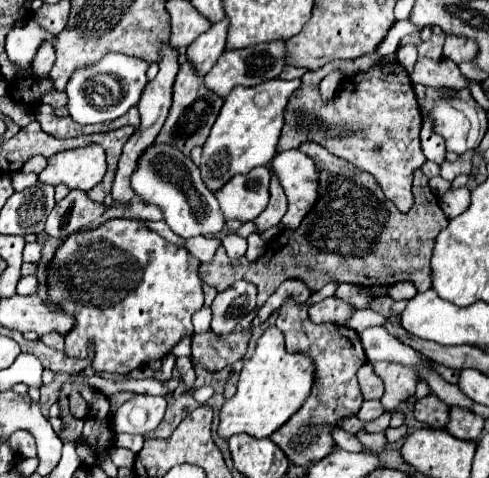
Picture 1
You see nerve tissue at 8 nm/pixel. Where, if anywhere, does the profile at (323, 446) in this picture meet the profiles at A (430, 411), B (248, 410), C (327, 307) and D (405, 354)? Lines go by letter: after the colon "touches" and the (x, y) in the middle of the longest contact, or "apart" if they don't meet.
A: apart
B: touches (312, 380)
C: touches (322, 322)
D: touches (365, 355)

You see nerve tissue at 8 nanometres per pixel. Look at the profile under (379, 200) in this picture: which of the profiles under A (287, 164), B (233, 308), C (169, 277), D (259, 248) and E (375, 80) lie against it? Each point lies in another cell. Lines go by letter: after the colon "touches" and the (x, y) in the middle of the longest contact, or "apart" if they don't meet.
A: touches (316, 185)
B: touches (247, 280)
C: touches (199, 275)
D: touches (258, 256)
E: touches (369, 174)

